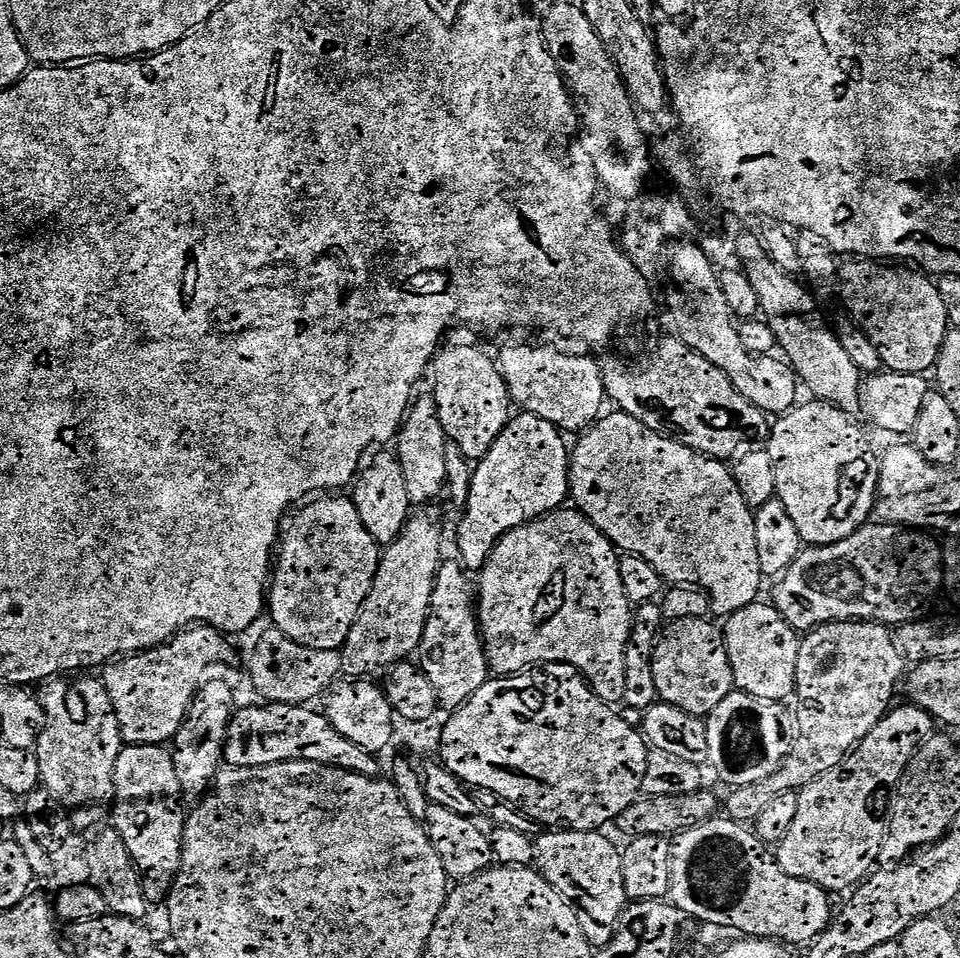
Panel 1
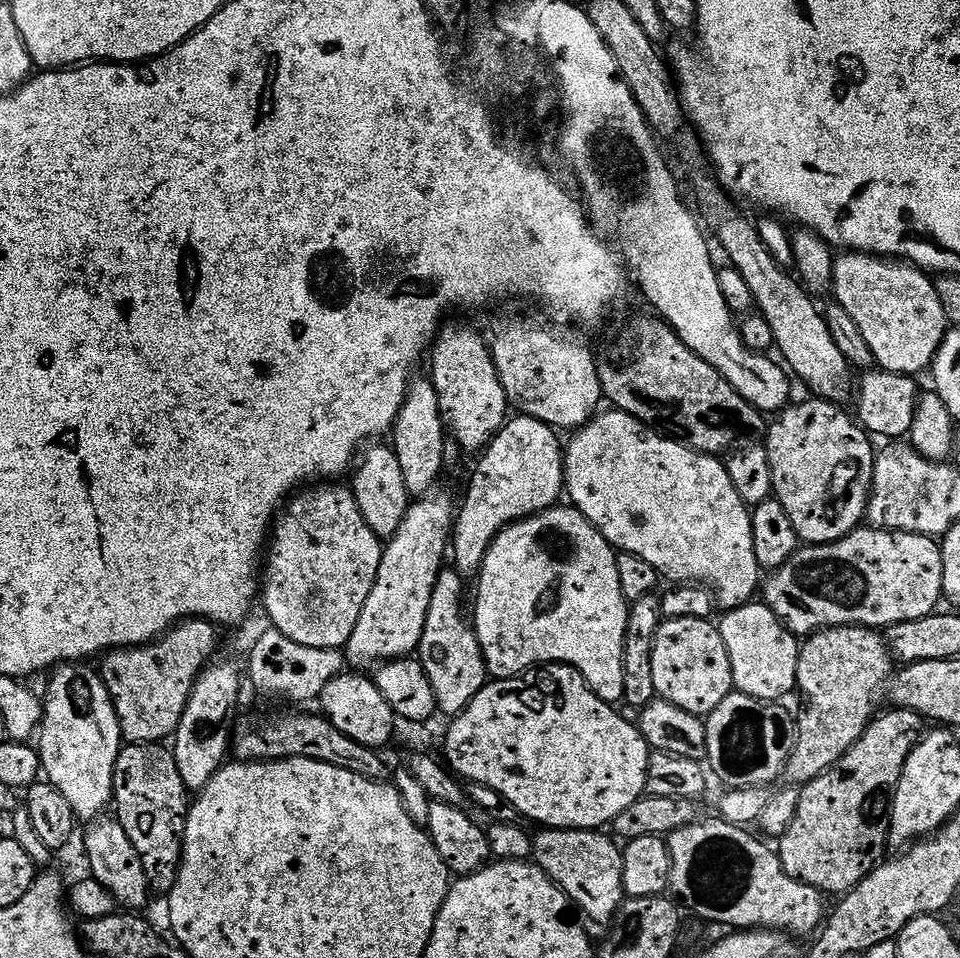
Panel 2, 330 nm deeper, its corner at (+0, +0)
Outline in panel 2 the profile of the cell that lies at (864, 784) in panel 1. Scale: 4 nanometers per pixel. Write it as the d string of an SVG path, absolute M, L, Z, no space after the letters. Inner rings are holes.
M912 712L877 715L828 771L800 788L794 822L778 840L781 866L790 878L824 894L848 894L885 859L892 797L919 724Z

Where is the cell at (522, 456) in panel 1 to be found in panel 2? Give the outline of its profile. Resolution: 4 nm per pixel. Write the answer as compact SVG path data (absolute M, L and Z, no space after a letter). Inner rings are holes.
M516 414L492 437L492 443L481 455L485 456L476 468L468 497L461 508L459 505L450 536L451 551L456 551L455 567L461 573L475 573L479 569L488 547L502 529L513 522L547 513L551 509L548 507L562 496L565 491L564 461L562 444L556 441L555 435L552 426L534 417Z

